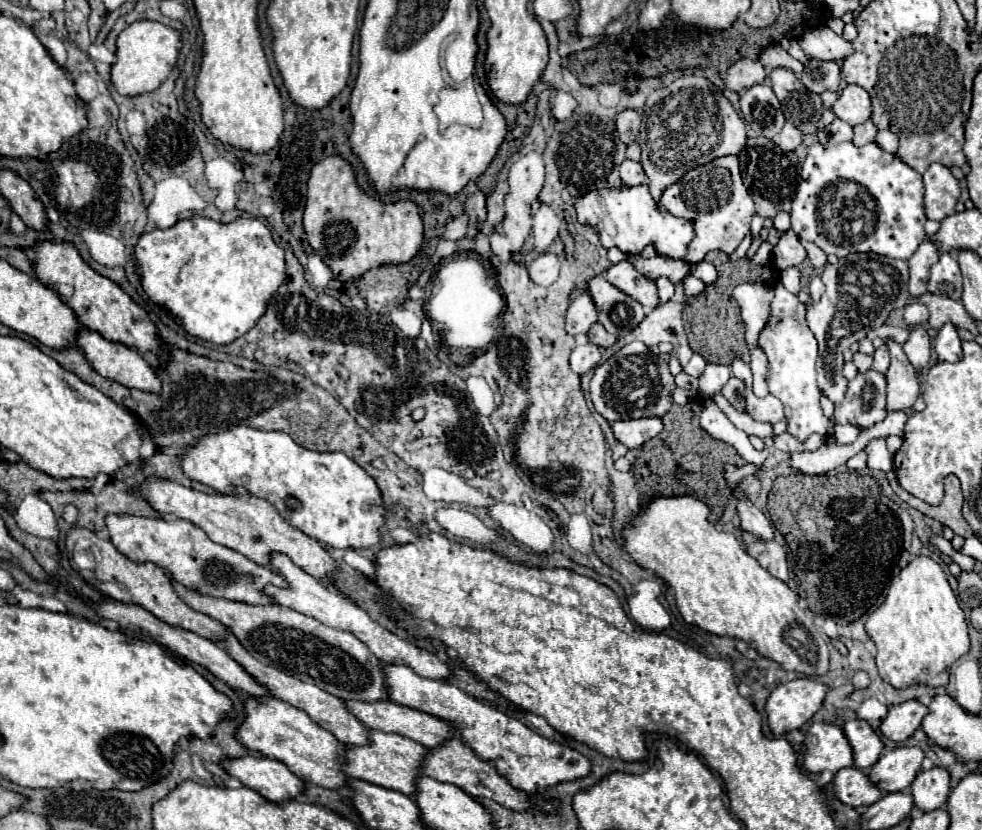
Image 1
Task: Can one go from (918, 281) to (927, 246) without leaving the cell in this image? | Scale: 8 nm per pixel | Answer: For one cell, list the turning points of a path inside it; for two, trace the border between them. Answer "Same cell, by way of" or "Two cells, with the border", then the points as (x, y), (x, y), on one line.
Same cell, by way of (914, 280)

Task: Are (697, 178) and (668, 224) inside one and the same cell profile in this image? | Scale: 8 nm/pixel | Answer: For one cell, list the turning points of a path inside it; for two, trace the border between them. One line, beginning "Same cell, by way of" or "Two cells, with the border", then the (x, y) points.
Two cells, with the border (658, 203), (658, 207), (669, 211), (676, 217), (686, 219), (694, 228), (695, 237), (688, 247), (684, 260)

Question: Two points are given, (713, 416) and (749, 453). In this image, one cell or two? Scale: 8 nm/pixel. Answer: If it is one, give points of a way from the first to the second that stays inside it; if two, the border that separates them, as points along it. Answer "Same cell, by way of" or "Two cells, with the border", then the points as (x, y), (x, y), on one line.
Same cell, by way of (721, 422)

